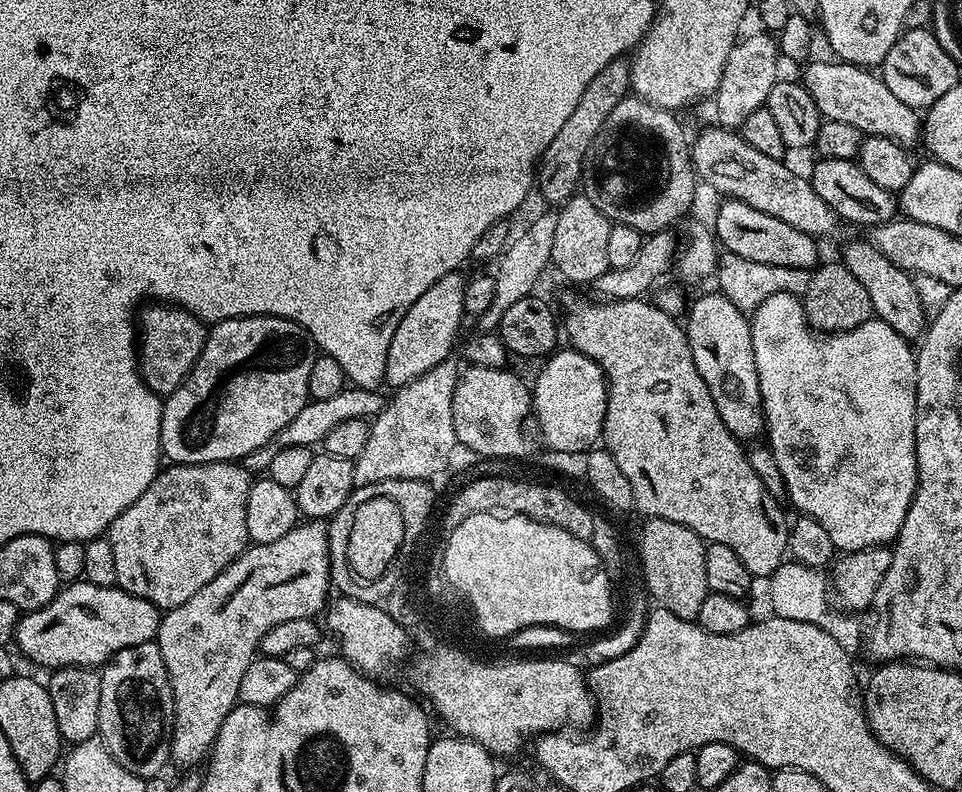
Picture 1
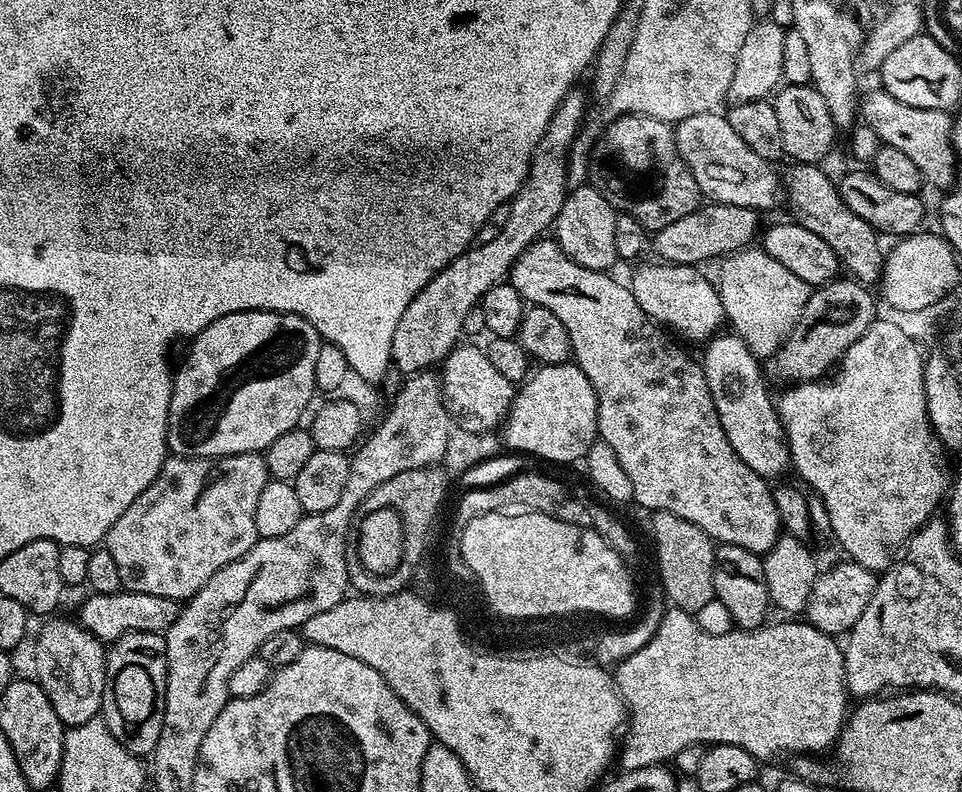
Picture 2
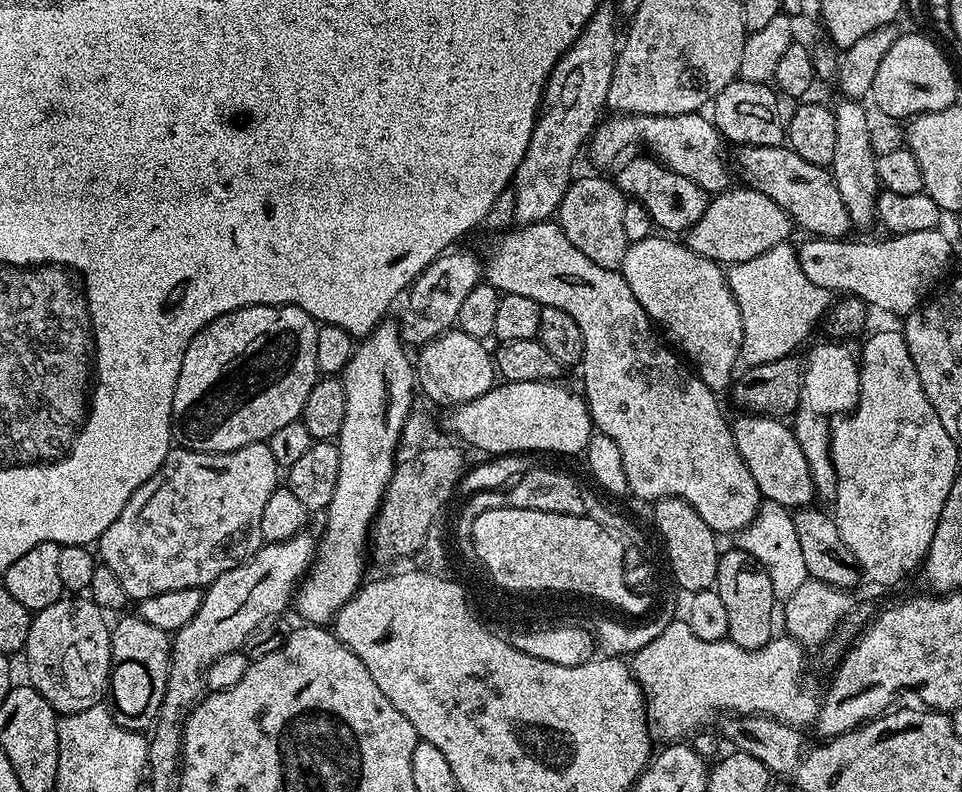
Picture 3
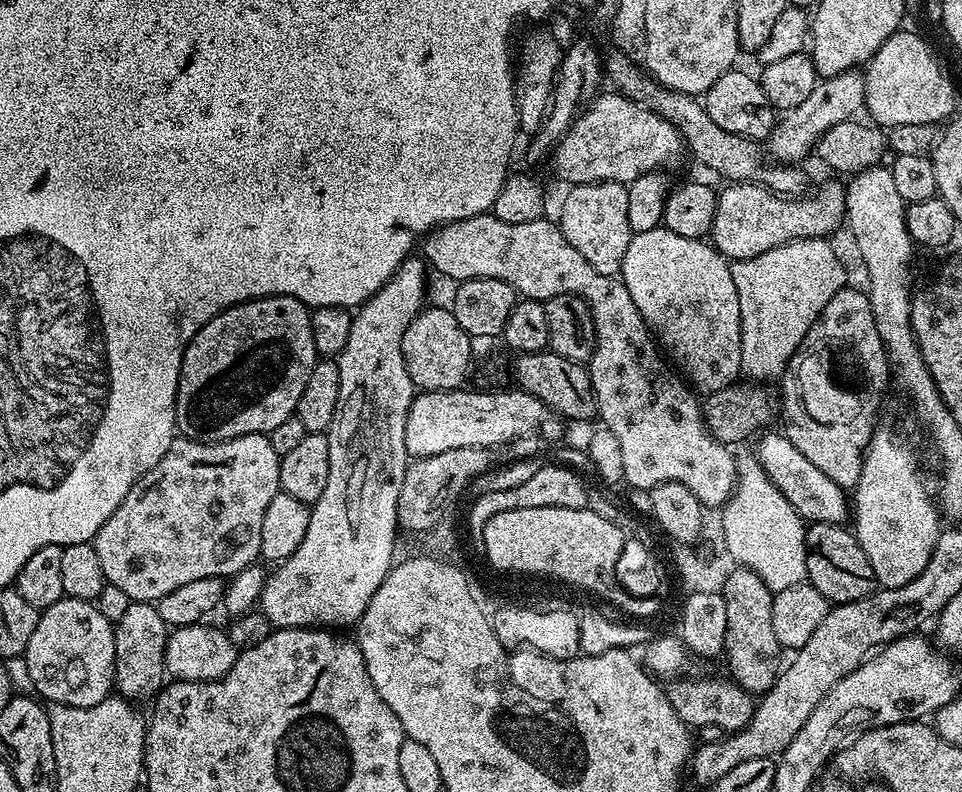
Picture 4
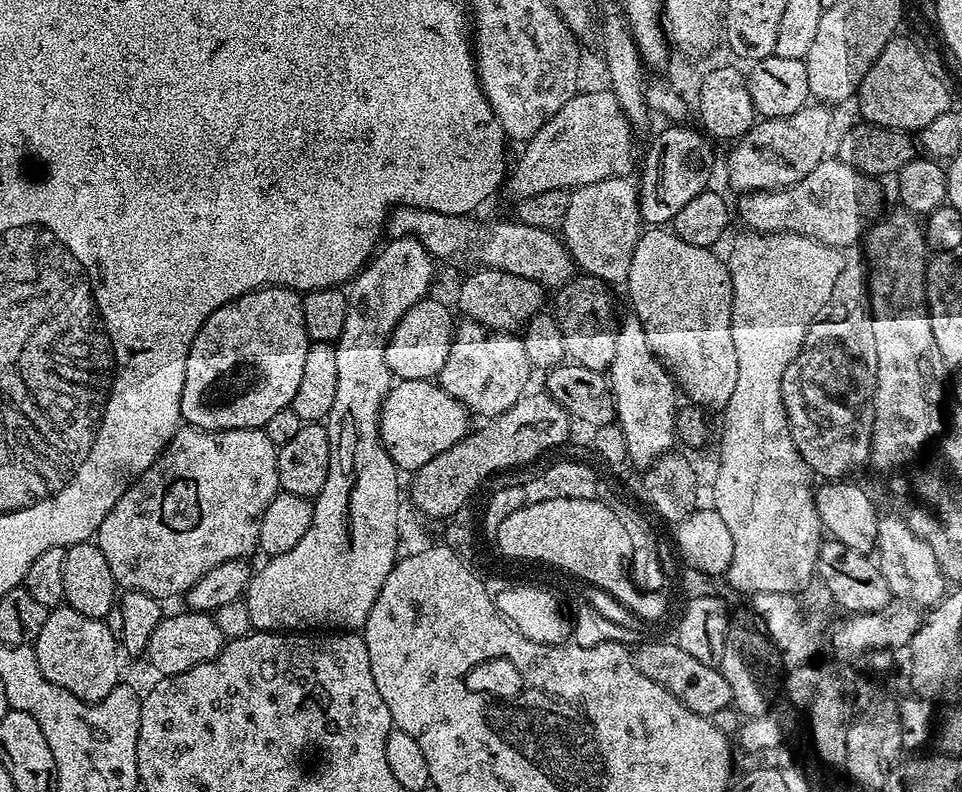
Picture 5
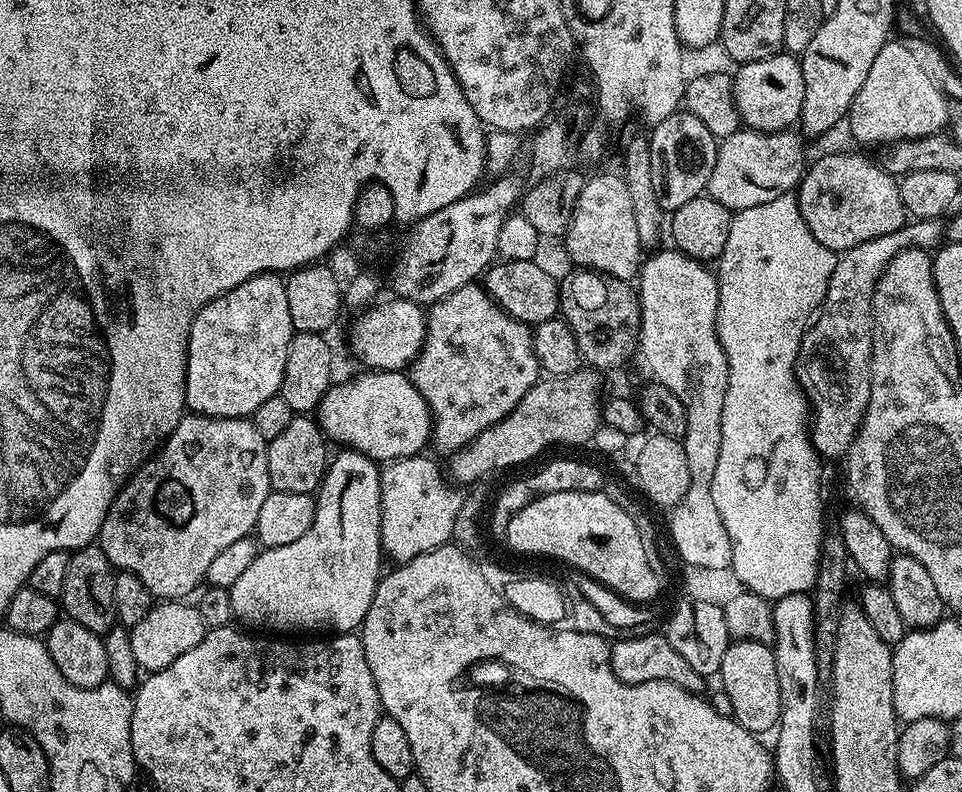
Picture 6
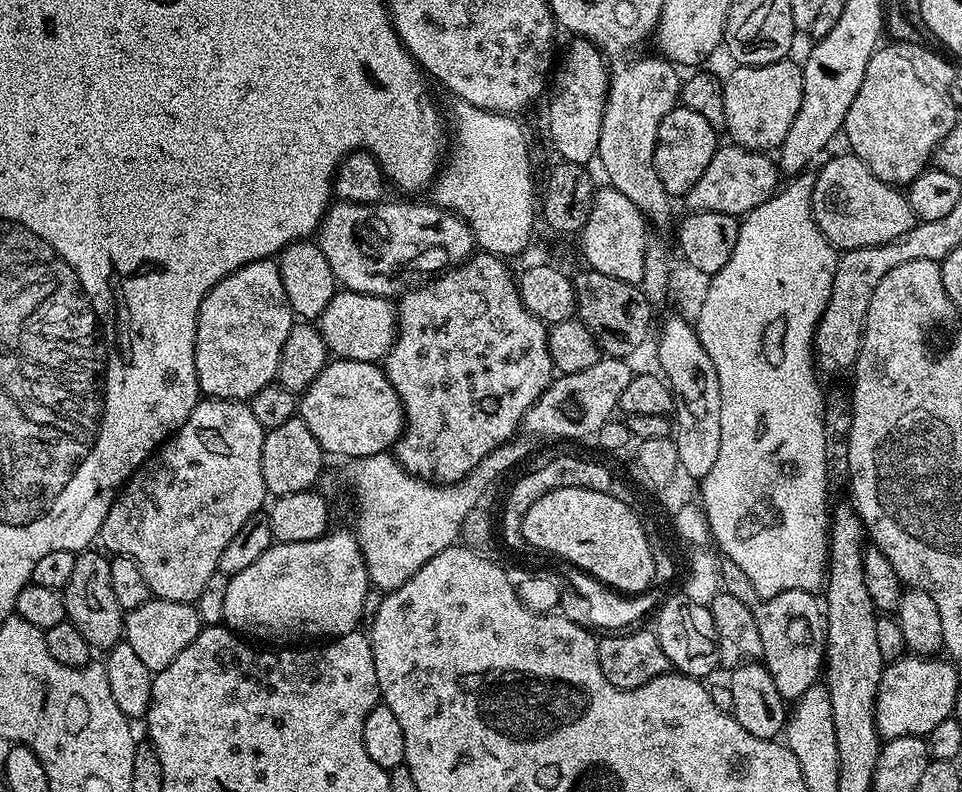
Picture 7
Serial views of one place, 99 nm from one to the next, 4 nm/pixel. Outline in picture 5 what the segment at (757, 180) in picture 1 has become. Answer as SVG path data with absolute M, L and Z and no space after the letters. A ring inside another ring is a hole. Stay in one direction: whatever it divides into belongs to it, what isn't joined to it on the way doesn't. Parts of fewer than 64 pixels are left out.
M577 91L570 102L566 102L566 106L562 106L562 110L558 110L558 114L554 114L554 118L550 118L546 126L523 145L520 161L513 168L511 165L502 185L503 195L508 195L512 202L519 202L546 190L571 190L590 186L590 182L602 182L607 176L628 176L632 168L632 135L633 126L612 91Z

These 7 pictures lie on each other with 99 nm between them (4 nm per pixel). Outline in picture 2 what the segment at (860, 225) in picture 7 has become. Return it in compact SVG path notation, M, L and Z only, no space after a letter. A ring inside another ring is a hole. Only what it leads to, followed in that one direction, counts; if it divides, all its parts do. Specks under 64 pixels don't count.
M708 202L686 214L686 218L678 218L678 222L671 226L662 226L662 230L651 237L650 248L660 255L657 257L665 264L700 266L703 265L703 260L708 260L711 256L723 258L741 248L749 247L762 228L756 216L759 215L755 208Z

